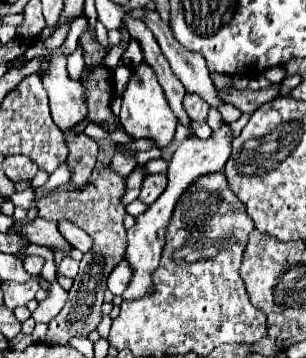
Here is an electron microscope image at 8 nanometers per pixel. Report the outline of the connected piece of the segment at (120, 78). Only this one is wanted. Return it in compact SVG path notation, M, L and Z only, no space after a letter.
M121 62L121 64L117 66L115 74L113 74L113 80L115 80L115 86L117 86L115 96L121 96L121 92L125 92L125 86L127 86L127 82L129 82L129 76L131 76L129 68Z

